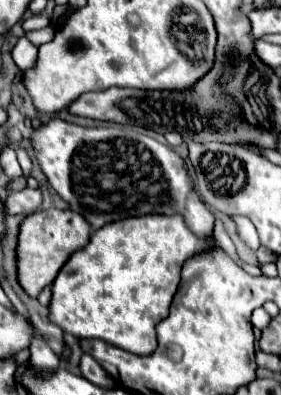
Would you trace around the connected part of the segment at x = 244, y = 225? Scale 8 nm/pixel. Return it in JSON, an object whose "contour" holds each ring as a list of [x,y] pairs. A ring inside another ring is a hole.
{"contour":[[[234,217],[234,221],[236,221],[236,225],[238,225],[238,233],[240,233],[240,237],[248,243],[250,249],[256,251],[256,249],[260,247],[260,241],[258,241],[258,233],[256,233],[252,221],[248,221],[246,217]]]}

